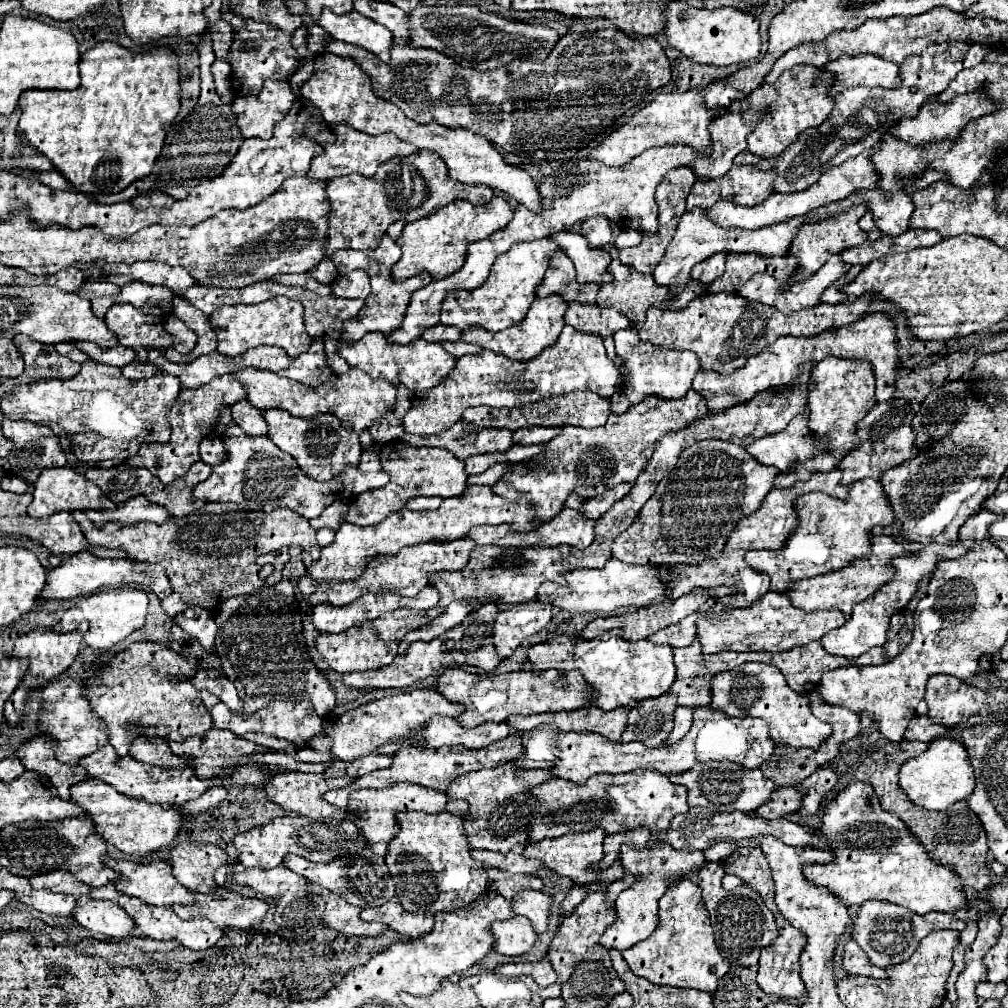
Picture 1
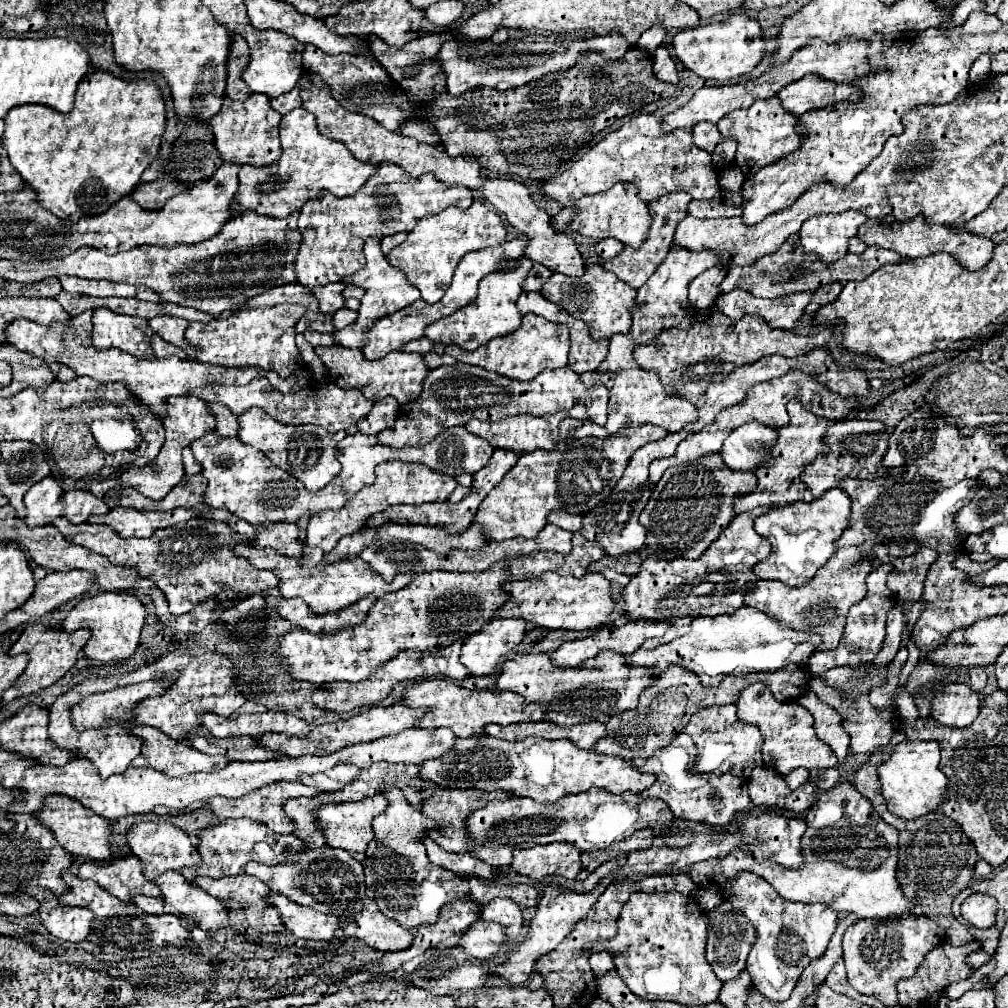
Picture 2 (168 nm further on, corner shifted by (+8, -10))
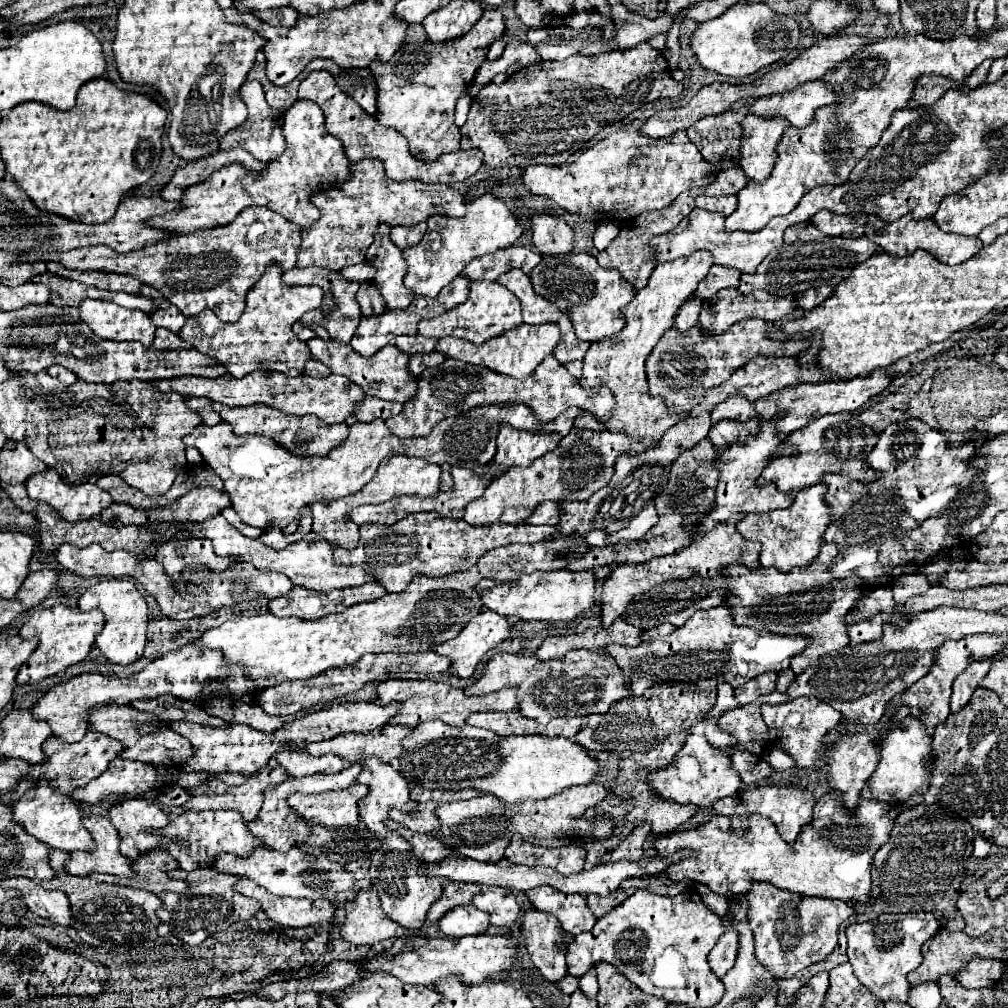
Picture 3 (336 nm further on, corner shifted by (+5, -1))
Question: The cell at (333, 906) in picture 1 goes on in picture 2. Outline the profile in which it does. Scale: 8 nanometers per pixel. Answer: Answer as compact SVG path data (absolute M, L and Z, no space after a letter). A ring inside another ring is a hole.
M270 894L270 900L274 908L280 914L282 924L296 936L296 938L306 938L306 940L334 940L336 930L338 930L338 918L332 914L322 914L314 908L304 908L298 906L286 896Z

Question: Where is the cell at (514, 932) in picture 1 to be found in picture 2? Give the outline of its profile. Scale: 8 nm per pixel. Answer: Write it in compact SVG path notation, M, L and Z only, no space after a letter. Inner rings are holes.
M476 920L470 924L470 928L460 936L458 946L466 950L466 954L474 960L488 960L500 952L500 946L504 942L506 930L500 924Z

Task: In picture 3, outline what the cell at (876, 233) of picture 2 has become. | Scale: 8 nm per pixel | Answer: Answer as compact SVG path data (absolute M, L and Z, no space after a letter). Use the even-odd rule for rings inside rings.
M903 215L897 221L885 223L885 227L881 227L881 229L873 227L871 223L865 223L865 237L871 239L873 243L877 243L885 253L903 257L903 255L911 255L915 249L925 249L925 251L929 251L931 255L935 255L937 259L941 259L943 263L949 263L949 265L959 265L959 263L971 259L971 255L977 255L977 251L981 251L981 247L983 247L983 241L979 237L945 233L933 223L933 219L917 221L917 219L913 219L913 215Z

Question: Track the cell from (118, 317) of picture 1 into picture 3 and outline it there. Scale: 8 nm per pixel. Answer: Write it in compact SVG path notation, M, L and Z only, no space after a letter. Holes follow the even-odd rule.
M85 299L85 303L79 305L79 313L91 331L103 339L139 341L145 347L153 343L157 327L143 311L125 309L113 301Z

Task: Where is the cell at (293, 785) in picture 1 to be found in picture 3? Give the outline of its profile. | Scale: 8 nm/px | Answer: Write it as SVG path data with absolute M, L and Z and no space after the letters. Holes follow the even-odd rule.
M267 767L257 775L251 775L239 787L229 787L219 779L207 779L191 791L191 799L185 803L189 811L205 809L235 809L241 811L245 821L253 821L263 805L263 791L275 783L285 781L283 767ZM279 769L279 771L275 771Z

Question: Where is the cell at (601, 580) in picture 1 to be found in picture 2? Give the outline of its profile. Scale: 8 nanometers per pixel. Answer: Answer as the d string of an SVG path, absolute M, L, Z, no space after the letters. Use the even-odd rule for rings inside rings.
M546 572L534 580L520 580L520 582L506 582L502 586L504 592L510 594L508 602L498 608L500 618L524 618L540 628L550 630L588 630L598 628L606 622L612 612L612 598L610 598L610 582L596 572L588 572L582 578L574 576L560 576L556 572Z

